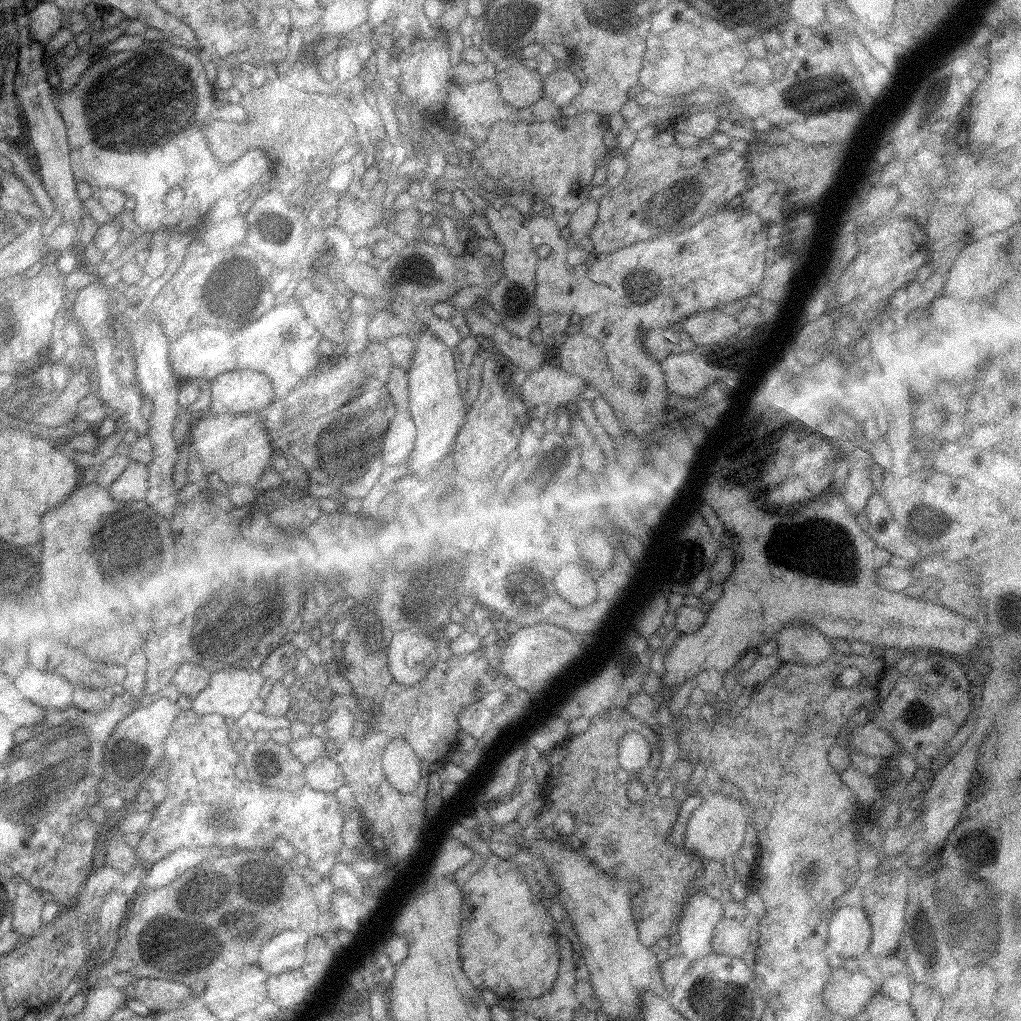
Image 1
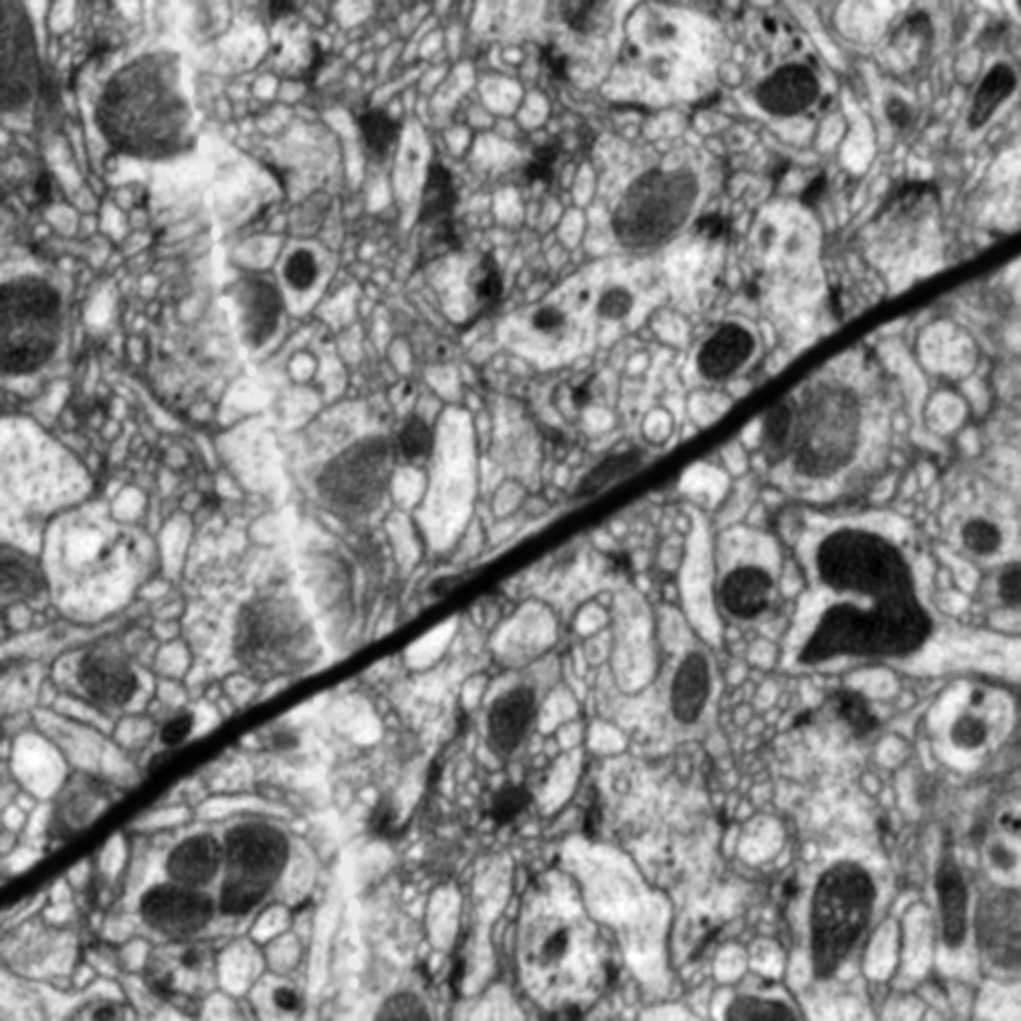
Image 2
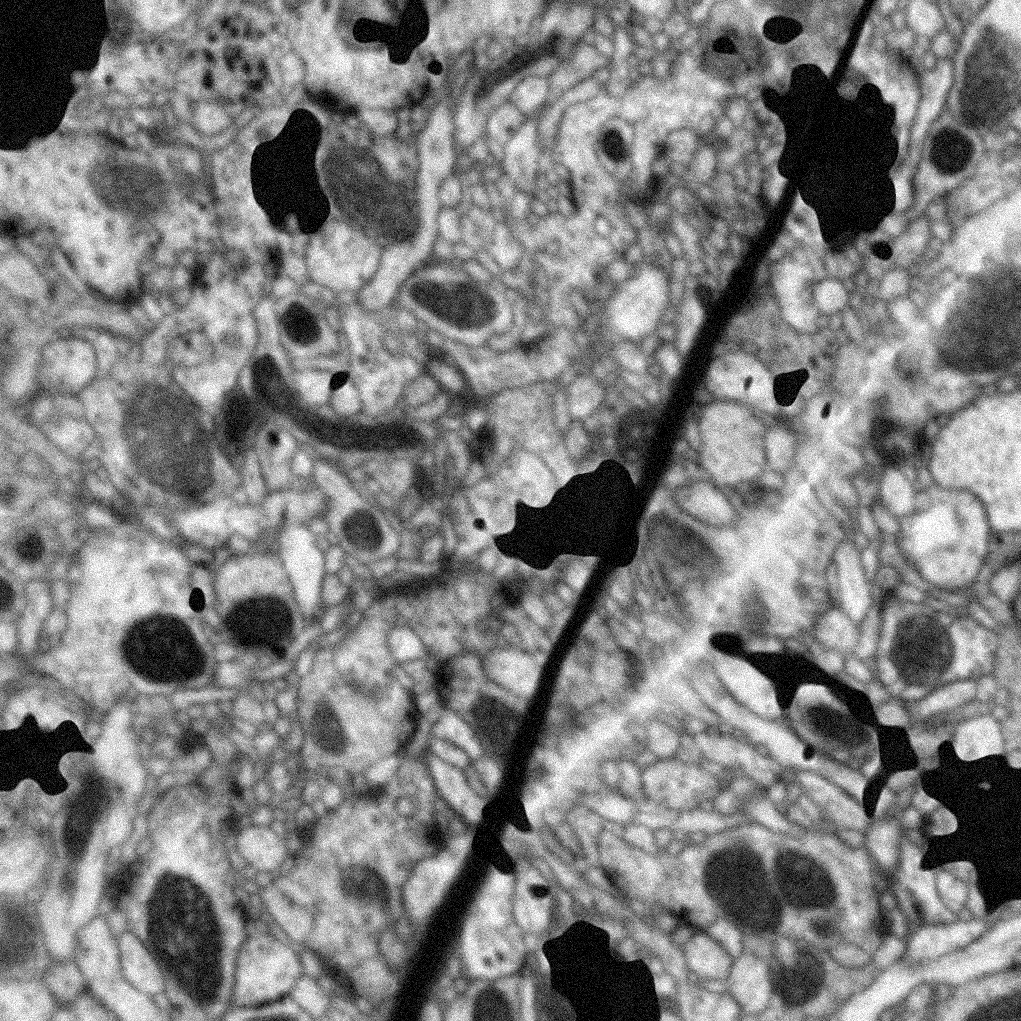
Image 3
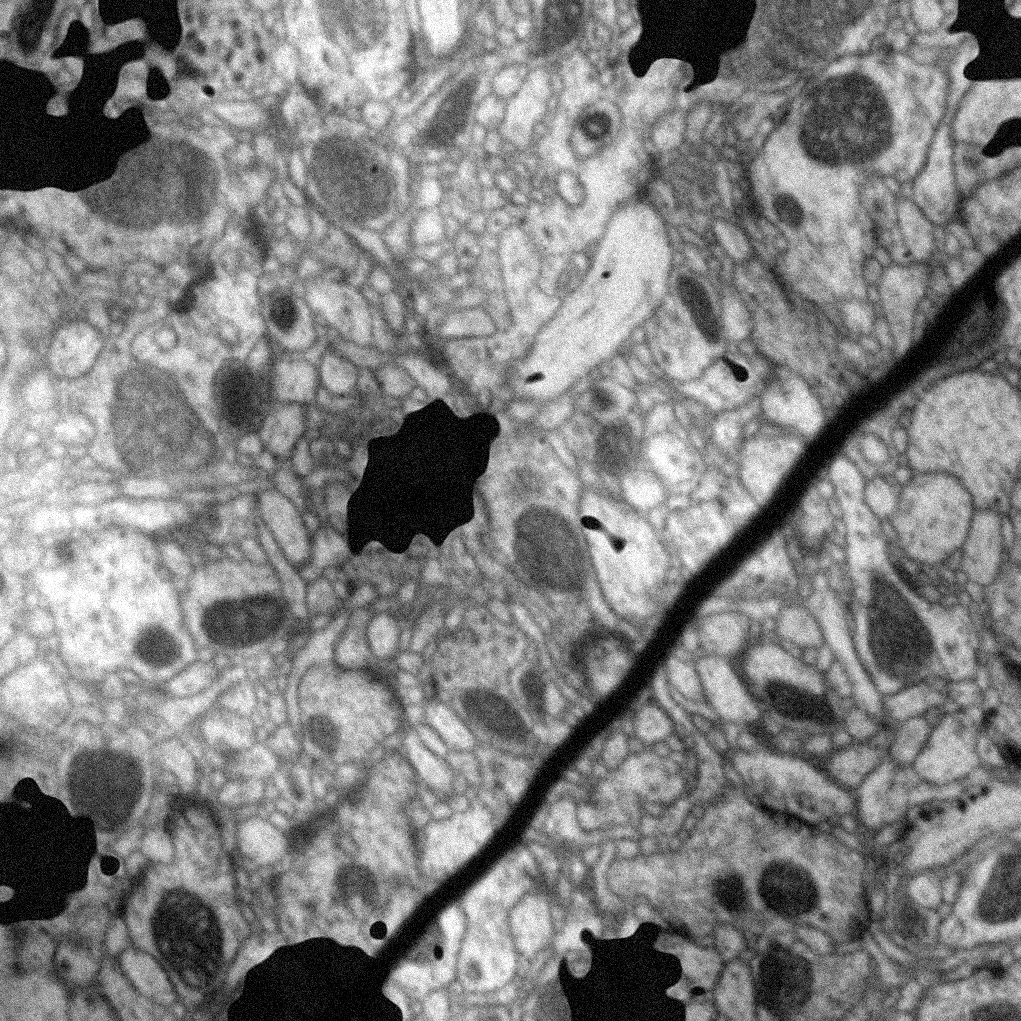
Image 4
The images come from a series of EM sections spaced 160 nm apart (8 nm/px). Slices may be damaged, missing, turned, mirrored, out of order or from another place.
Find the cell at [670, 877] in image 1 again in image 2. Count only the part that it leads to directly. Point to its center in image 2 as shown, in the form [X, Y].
[665, 824]

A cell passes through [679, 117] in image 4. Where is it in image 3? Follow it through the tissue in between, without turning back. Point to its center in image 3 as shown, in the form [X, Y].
[681, 146]

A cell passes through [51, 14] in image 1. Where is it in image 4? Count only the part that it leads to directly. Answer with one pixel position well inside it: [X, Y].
[927, 13]

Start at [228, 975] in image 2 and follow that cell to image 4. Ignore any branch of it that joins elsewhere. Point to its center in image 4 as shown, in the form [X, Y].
[736, 997]

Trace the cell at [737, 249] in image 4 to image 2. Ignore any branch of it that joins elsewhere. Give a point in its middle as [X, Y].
[257, 253]

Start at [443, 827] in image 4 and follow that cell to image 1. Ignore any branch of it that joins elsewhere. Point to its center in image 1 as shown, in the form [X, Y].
[620, 967]

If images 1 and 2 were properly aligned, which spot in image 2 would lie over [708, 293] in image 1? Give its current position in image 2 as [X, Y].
[675, 302]

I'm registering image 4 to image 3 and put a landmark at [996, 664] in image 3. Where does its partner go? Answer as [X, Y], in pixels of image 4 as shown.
[981, 661]

